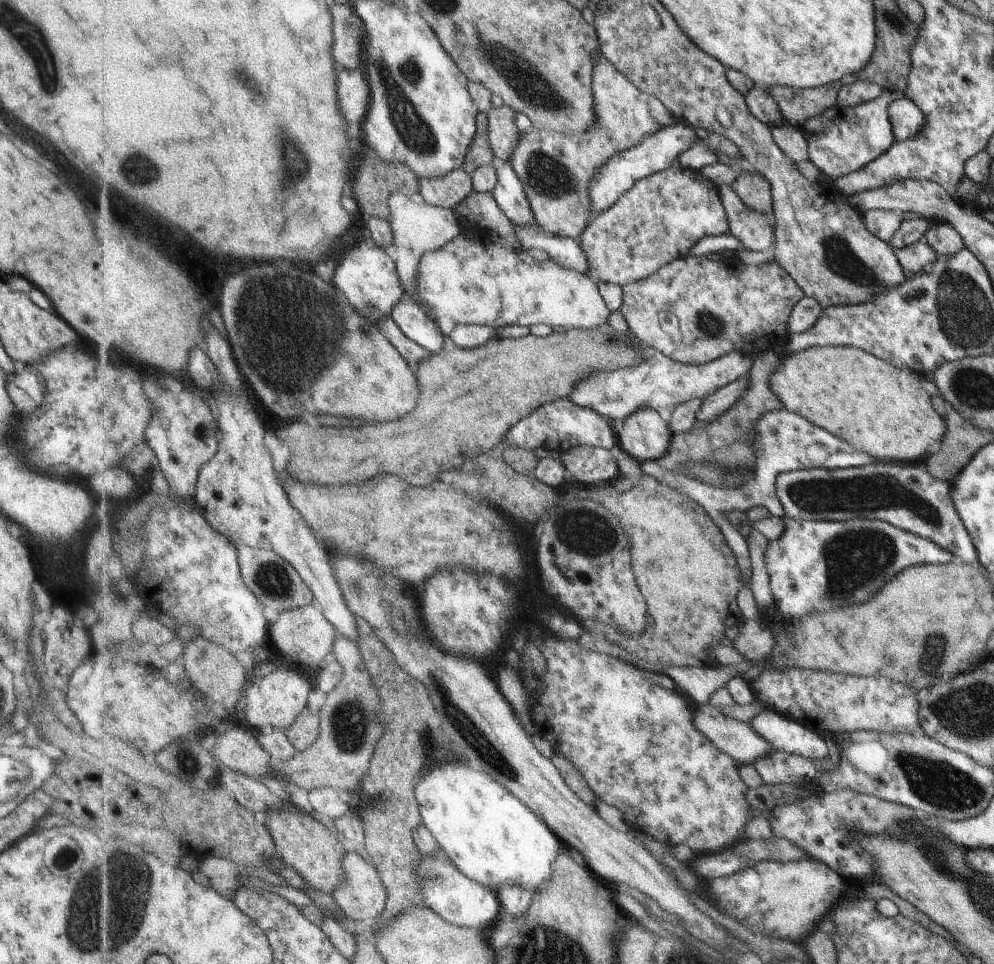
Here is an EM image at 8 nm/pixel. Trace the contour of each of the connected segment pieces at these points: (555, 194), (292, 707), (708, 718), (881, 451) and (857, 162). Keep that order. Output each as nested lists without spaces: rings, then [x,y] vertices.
[[[599,48],[594,70],[595,114],[597,122],[579,134],[559,134],[553,130],[534,128],[520,134],[511,164],[525,184],[538,226],[550,236],[581,237],[595,217],[591,214],[591,182],[597,178],[601,168],[623,150],[641,144],[659,130],[674,126],[677,119],[665,104],[648,94],[634,82],[621,74],[615,64]]]
[[[283,662],[277,665],[276,670],[269,674],[255,678],[246,687],[247,707],[245,710],[246,720],[253,728],[263,730],[263,728],[277,728],[288,731],[289,726],[301,716],[307,709],[307,700],[311,694],[311,684],[303,676],[299,668],[293,668],[290,662]]]
[[[708,703],[696,707],[693,724],[701,734],[715,742],[719,750],[730,755],[741,766],[756,765],[761,758],[775,751],[769,740],[761,738],[753,730],[750,722],[744,723],[725,716],[719,708],[712,708]]]
[[[815,346],[782,355],[781,366],[769,376],[769,390],[782,408],[803,416],[807,422],[847,442],[851,448],[873,458],[896,463],[911,463],[932,452],[946,436],[946,423],[923,394],[919,376],[907,369],[891,368],[866,351],[851,346]]]
[[[883,89],[879,96],[869,102],[853,107],[835,105],[823,110],[815,118],[807,118],[798,129],[809,144],[807,160],[813,162],[815,168],[820,170],[821,174],[825,174],[827,178],[837,179],[860,170],[863,166],[882,157],[884,153],[889,152],[894,143],[887,106],[889,106],[889,102],[901,97],[901,94]]]

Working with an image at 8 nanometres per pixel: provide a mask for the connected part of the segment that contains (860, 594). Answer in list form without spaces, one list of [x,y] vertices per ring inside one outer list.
[[[789,516],[782,519],[783,532],[775,540],[767,540],[765,548],[769,588],[781,619],[851,608],[873,598],[904,569],[953,561],[951,554],[937,544],[881,520],[803,521]]]

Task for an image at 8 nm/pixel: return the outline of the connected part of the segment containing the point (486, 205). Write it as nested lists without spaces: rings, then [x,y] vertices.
[[[474,190],[457,209],[469,222],[479,225],[485,233],[492,235],[501,246],[510,250],[523,249],[521,240],[517,238],[514,223],[499,207],[493,193],[480,193]]]

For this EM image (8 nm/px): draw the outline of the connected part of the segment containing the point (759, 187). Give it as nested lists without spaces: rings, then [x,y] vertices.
[[[745,171],[738,173],[736,181],[731,183],[730,187],[743,200],[745,206],[763,212],[763,216],[770,217],[772,221],[770,186],[760,173],[751,174]]]

